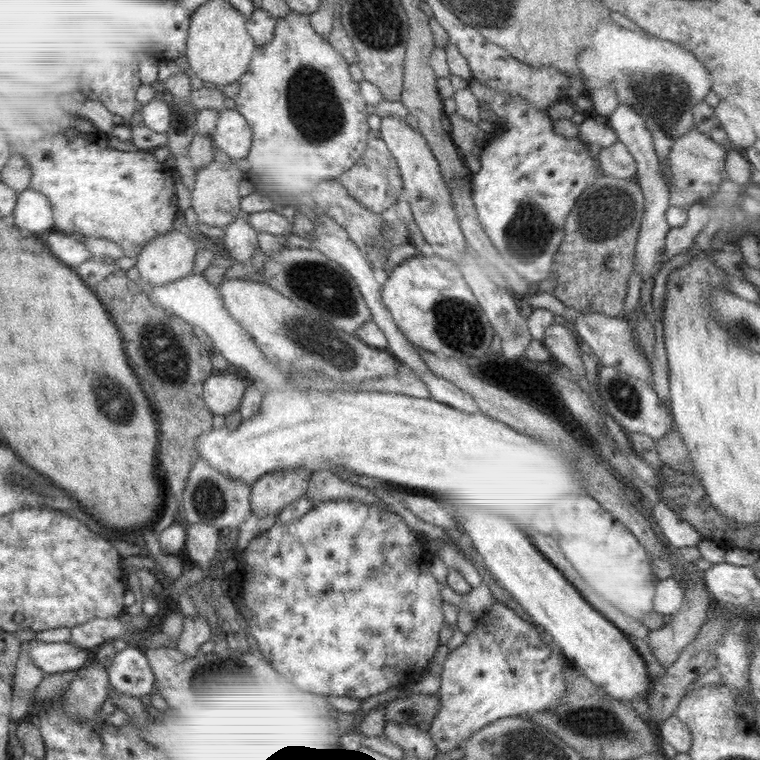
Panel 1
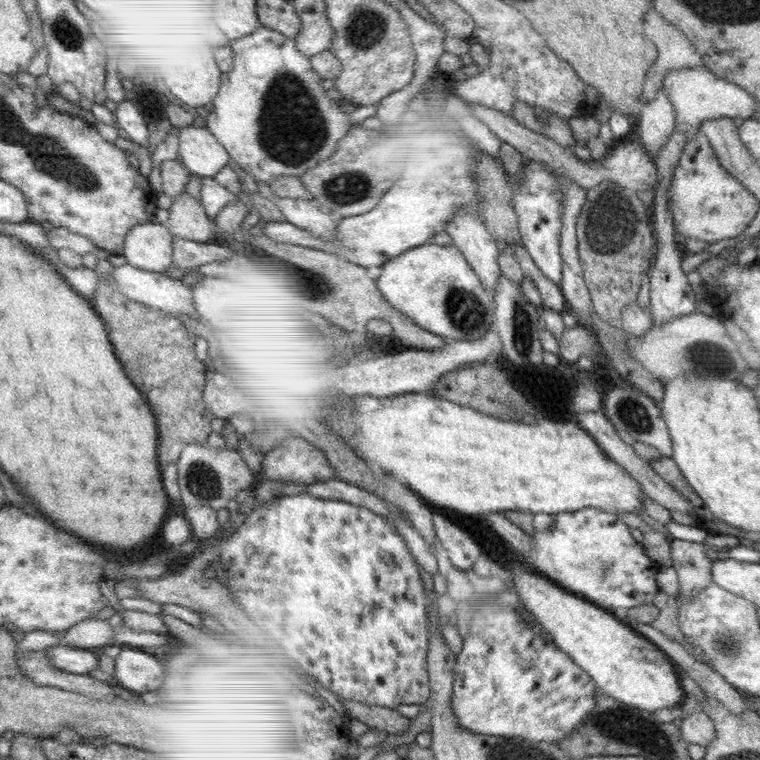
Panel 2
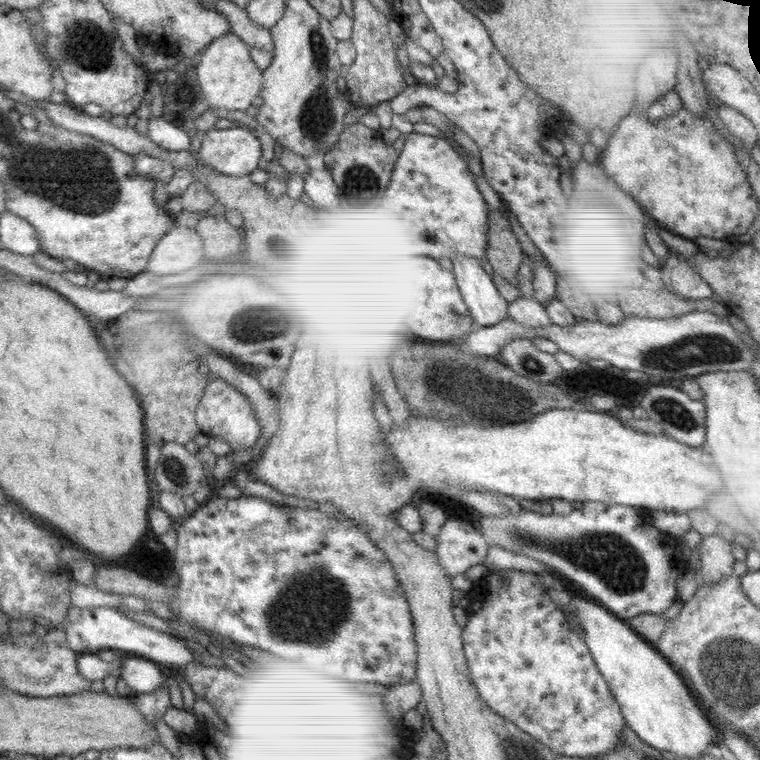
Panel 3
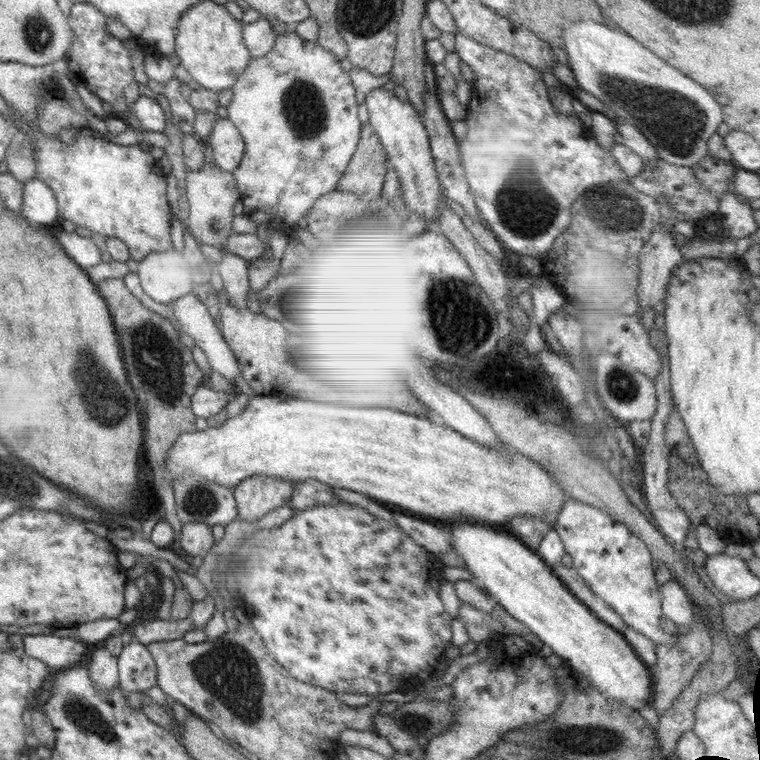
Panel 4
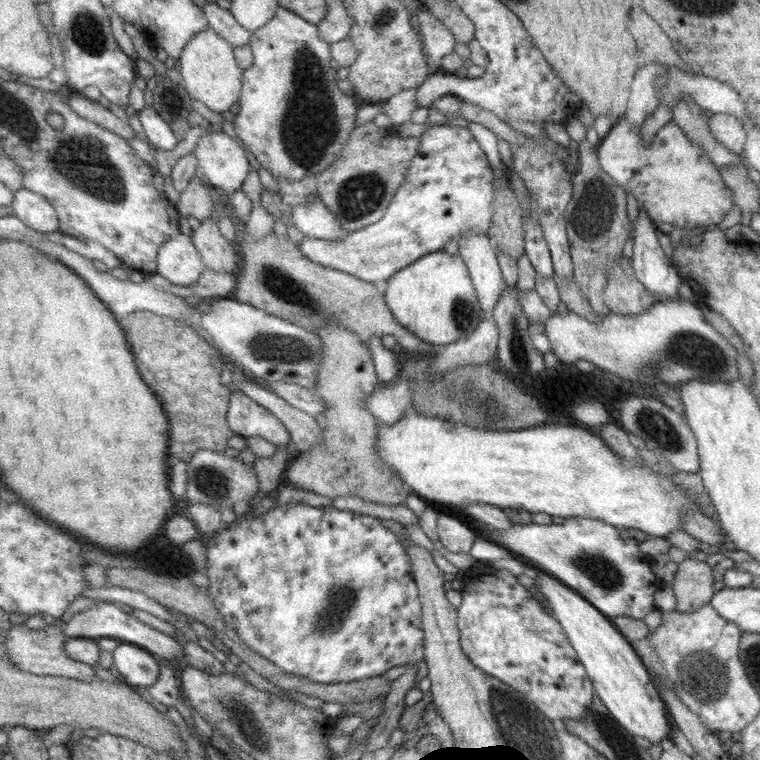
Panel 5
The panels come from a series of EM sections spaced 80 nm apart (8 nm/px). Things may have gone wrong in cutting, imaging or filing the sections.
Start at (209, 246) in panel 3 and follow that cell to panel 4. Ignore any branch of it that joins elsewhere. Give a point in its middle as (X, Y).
(211, 194)

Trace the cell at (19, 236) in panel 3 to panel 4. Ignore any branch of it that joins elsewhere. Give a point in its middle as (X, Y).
(40, 207)

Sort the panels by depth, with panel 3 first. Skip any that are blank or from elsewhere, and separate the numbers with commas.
3, 5, 2, 1, 4

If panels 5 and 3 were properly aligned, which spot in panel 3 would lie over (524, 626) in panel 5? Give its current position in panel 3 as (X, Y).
(537, 652)

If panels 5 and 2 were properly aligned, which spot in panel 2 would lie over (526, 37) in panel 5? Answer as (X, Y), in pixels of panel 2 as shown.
(533, 36)

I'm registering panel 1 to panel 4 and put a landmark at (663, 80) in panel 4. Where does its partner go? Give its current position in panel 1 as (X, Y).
(655, 56)

